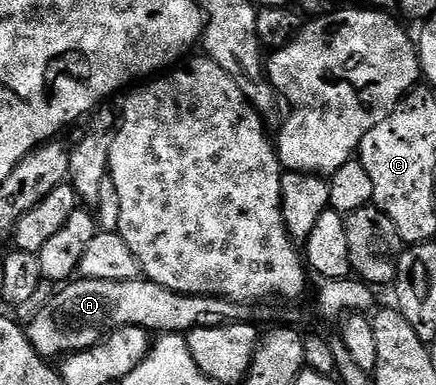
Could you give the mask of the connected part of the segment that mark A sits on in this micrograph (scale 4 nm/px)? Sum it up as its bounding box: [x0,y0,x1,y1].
[26,277,255,361]

